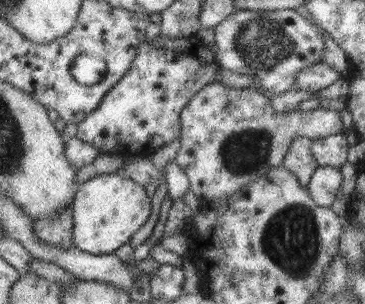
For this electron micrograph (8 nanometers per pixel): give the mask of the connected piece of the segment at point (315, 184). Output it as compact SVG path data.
M318 166L306 186L312 202L319 207L329 207L338 197L341 179L339 168Z

